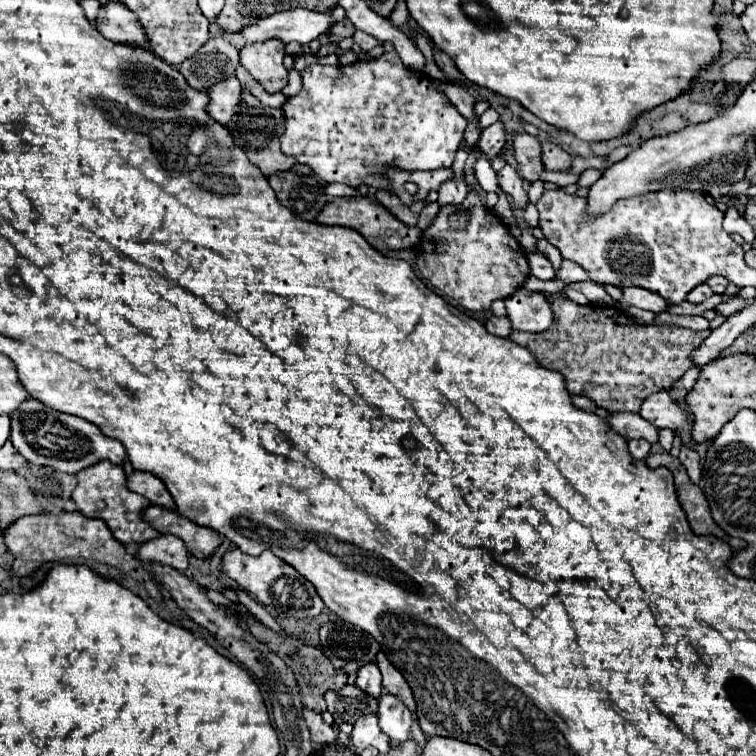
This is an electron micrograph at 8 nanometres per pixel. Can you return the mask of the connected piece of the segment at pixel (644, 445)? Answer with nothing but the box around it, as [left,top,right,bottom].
[628,441,650,459]

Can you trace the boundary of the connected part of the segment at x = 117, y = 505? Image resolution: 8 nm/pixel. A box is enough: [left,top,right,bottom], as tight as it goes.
[72,461,160,543]

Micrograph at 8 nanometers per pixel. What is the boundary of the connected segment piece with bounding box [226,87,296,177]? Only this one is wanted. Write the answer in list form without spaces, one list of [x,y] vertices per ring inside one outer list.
[[[242,87],[242,101],[238,103],[238,111],[226,127],[234,139],[234,145],[244,149],[250,163],[254,163],[266,177],[280,173],[280,171],[290,171],[296,165],[296,161],[292,161],[292,157],[284,157],[284,153],[280,153],[280,135],[284,133],[282,111],[262,105],[248,89]]]

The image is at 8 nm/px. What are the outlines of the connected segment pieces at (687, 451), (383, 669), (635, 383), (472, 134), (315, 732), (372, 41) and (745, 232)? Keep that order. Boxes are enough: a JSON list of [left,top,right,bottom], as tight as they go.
[[678,447,700,485],[376,651,416,711],[508,293,711,413],[464,119,480,147],[304,707,336,745],[354,31,382,51],[723,208,755,243]]

